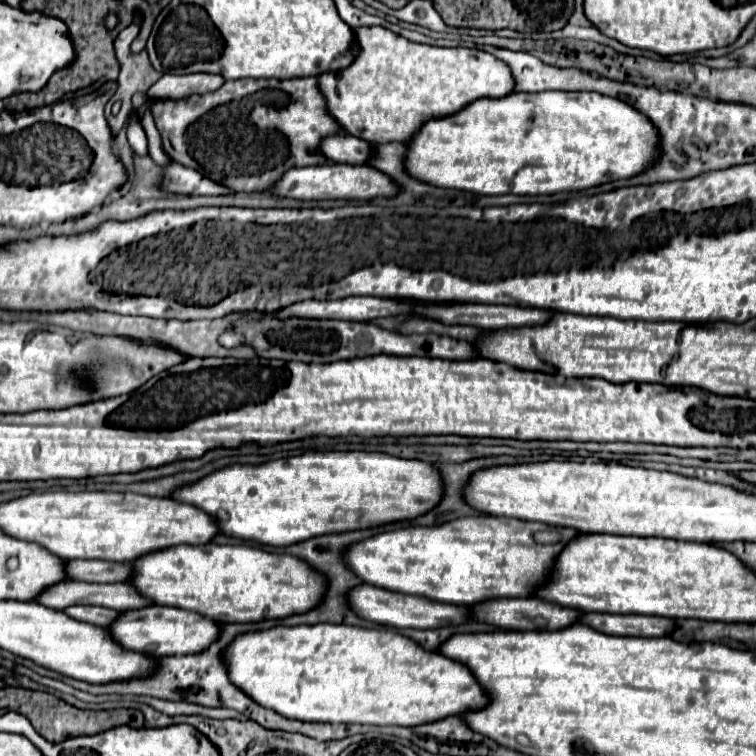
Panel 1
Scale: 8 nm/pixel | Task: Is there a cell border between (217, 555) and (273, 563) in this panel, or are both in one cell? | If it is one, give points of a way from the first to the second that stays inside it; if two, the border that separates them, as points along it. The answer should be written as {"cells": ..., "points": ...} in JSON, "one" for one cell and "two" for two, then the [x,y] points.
{"cells":"one","points":[[220,570]]}

